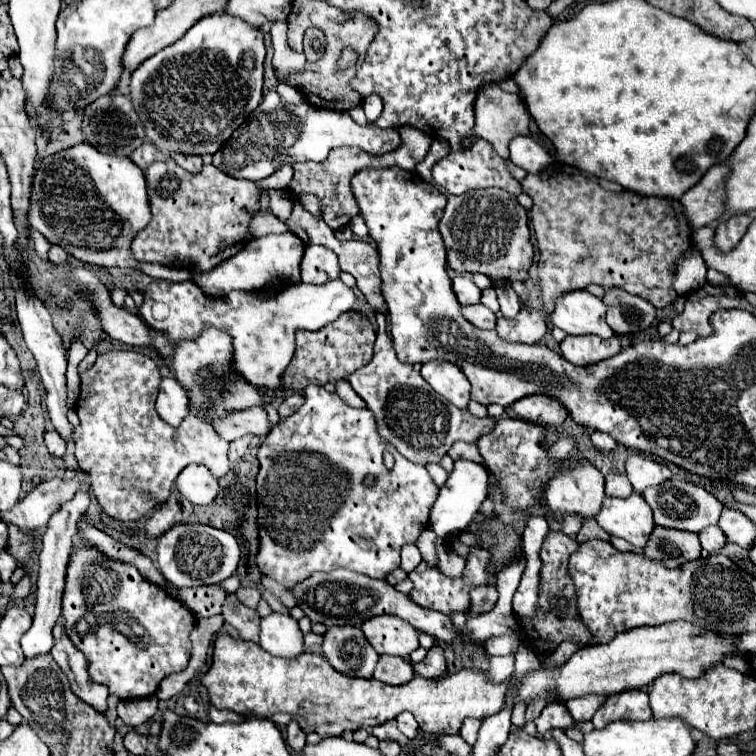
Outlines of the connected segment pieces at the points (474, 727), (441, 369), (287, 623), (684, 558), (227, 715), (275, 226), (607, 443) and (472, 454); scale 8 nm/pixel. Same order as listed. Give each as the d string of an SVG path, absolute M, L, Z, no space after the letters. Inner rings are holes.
M469 718L469 720L463 722L463 726L461 726L461 730L459 730L459 736L461 736L467 744L473 746L475 740L477 740L477 730L479 730L479 726L481 726L481 720Z
M433 360L429 364L423 364L421 376L431 384L431 388L447 398L457 408L467 408L469 404L469 380L457 366L441 360Z
M273 612L261 620L261 648L273 656L297 658L305 652L303 634L291 616Z
M655 526L645 546L645 556L663 562L667 568L677 568L685 562L697 560L699 554L701 554L701 544L697 534L661 526Z
M209 704L209 719L218 724L225 722L240 723L244 720L244 717L230 710L217 710Z
M261 210L251 222L251 234L257 238L257 236L265 236L265 234L275 234L275 232L283 234L283 232L291 232L291 230L275 214Z
M595 430L595 432L591 434L591 442L595 444L595 448L599 448L599 450L607 450L607 452L611 452L611 450L615 448L615 444L617 444L609 434L599 432L599 430Z
M455 442L451 446L451 450L447 452L453 460L459 460L459 458L465 458L465 460L473 460L473 462L483 462L479 450L477 450L477 444L469 444L469 442Z

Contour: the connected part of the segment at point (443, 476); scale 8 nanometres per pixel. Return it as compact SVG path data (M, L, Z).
M427 464L425 466L427 468L427 472L429 472L429 476L433 478L433 482L441 488L443 484L445 484L445 480L447 480L447 472L439 466L439 464Z

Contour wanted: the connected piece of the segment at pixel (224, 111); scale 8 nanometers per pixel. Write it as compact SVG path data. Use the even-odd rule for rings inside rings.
M225 12L201 18L183 38L141 62L131 74L131 102L137 106L137 112L145 122L147 138L165 152L197 156L215 154L229 140L233 130L237 130L259 106L263 98L263 60L265 42L259 28Z

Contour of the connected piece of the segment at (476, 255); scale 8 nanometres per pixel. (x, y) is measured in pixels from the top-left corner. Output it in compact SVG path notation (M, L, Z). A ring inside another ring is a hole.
M487 188L479 194L461 194L451 196L447 194L447 206L443 212L443 218L439 222L439 232L443 236L445 248L447 248L447 264L455 272L481 272L491 278L491 282L525 282L529 278L529 268L533 262L533 244L531 244L531 232L527 226L527 210L517 202L515 196L507 194L499 188Z

